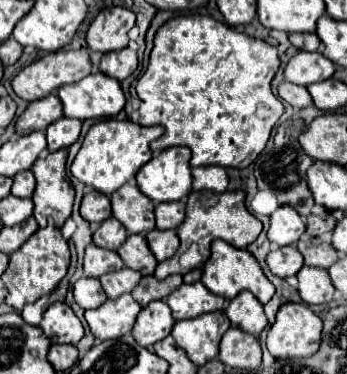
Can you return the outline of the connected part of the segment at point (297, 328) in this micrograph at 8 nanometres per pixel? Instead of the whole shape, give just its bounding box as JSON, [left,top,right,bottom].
[267,304,323,358]

